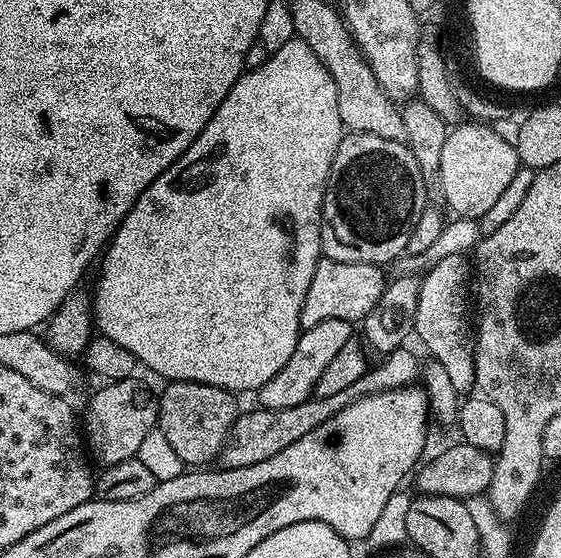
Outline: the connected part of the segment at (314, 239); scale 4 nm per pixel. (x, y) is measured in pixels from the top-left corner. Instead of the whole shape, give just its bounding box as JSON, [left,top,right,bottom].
[94,37,346,392]

